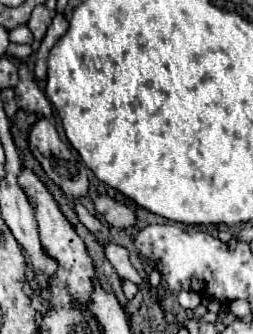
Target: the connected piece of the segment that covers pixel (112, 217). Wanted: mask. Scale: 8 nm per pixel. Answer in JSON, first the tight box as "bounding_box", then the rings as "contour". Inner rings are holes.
{"bounding_box":[94,196,136,230],"contour":[[[98,196],[94,200],[94,206],[96,206],[96,214],[102,216],[112,228],[126,230],[126,228],[134,226],[134,222],[136,222],[134,212],[128,206],[112,200],[110,196]]]}

